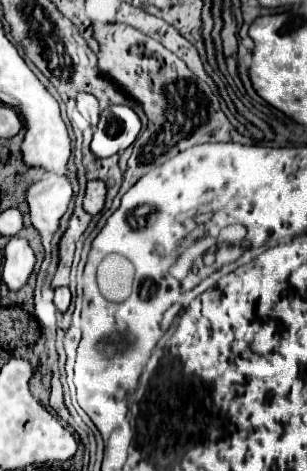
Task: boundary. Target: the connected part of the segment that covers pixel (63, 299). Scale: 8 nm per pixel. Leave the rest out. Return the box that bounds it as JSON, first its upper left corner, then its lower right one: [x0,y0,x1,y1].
[55,288,71,312]

